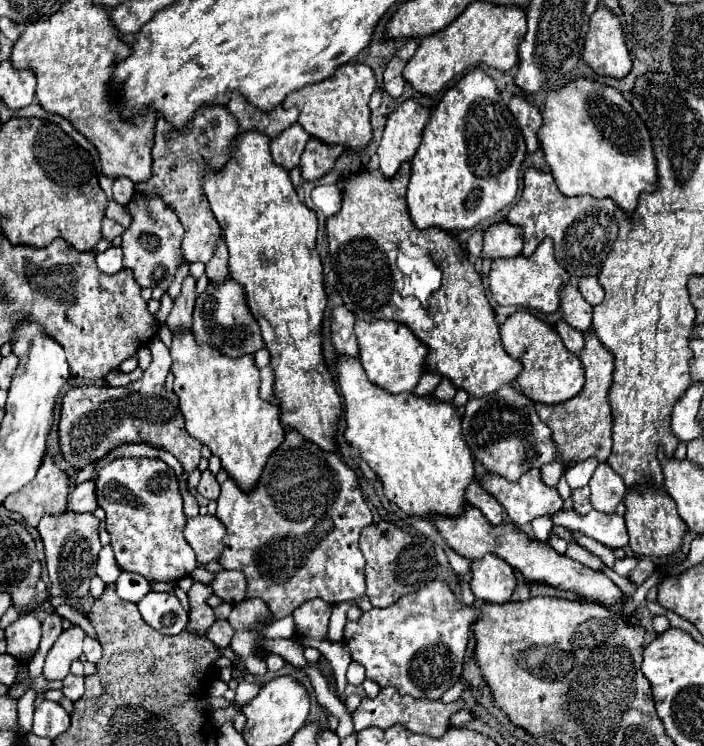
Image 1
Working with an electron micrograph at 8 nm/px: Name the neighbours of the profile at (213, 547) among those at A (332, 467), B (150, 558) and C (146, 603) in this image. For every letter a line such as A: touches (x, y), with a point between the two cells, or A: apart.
A: touches (223, 537)
B: touches (188, 542)
C: apart

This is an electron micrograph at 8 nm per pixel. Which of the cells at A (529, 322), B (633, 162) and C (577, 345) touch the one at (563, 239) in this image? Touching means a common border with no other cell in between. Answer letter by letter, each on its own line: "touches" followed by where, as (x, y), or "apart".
A: apart
B: touches (578, 195)
C: apart

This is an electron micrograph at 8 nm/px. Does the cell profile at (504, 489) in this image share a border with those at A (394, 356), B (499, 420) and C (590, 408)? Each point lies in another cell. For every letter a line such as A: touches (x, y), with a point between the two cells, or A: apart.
A: apart
B: touches (508, 479)
C: apart

